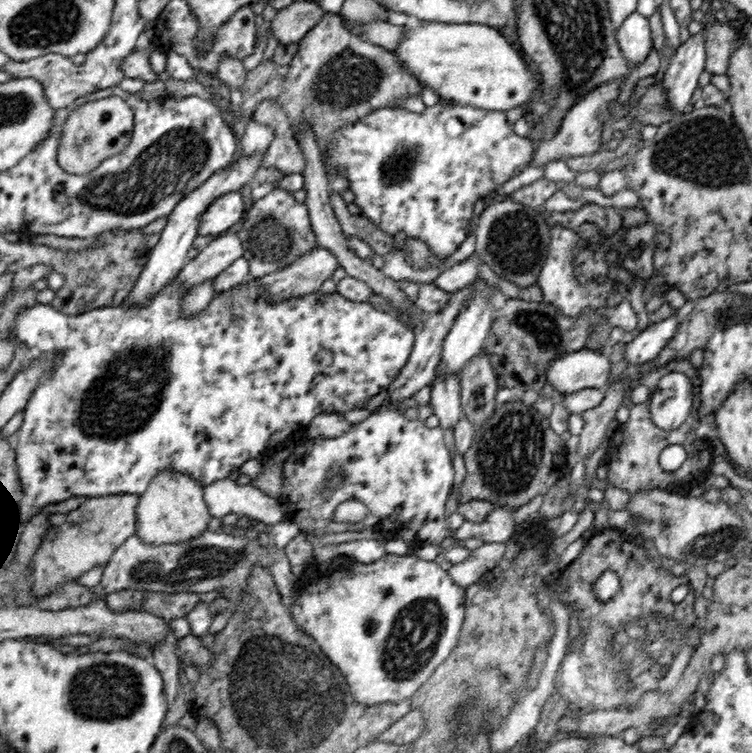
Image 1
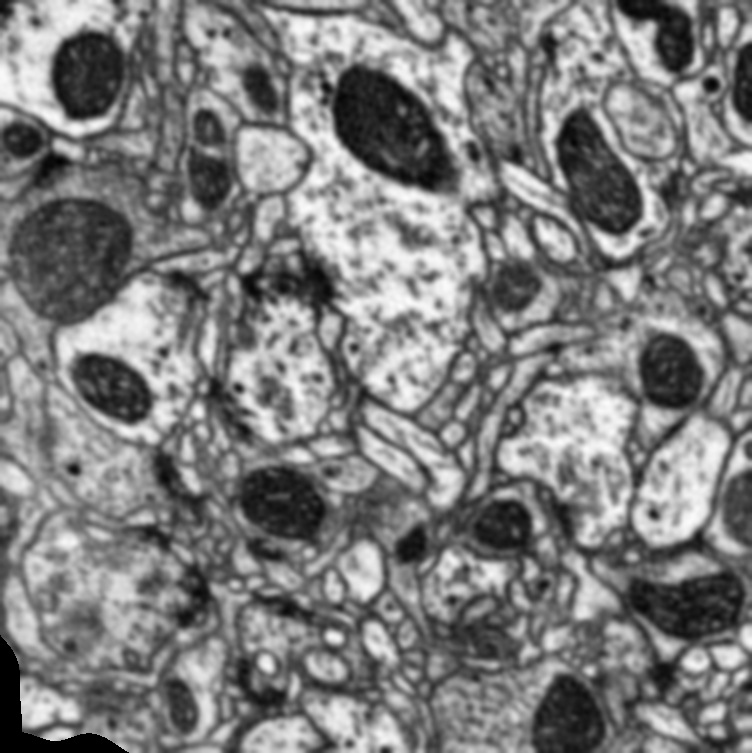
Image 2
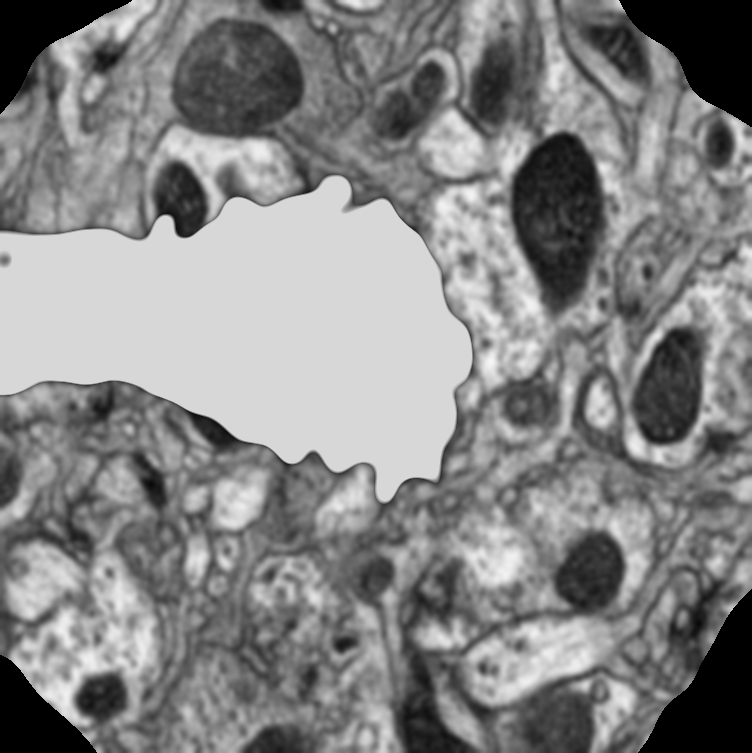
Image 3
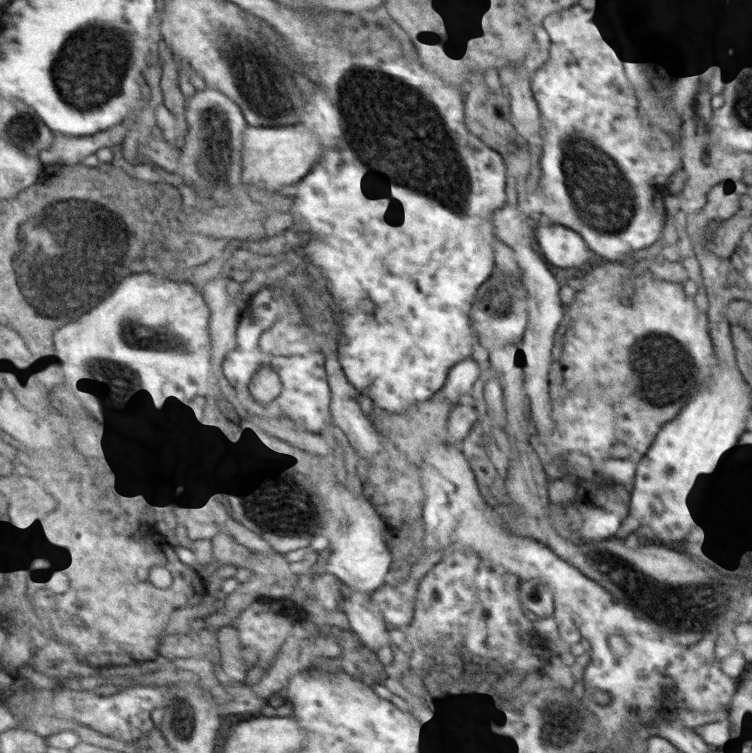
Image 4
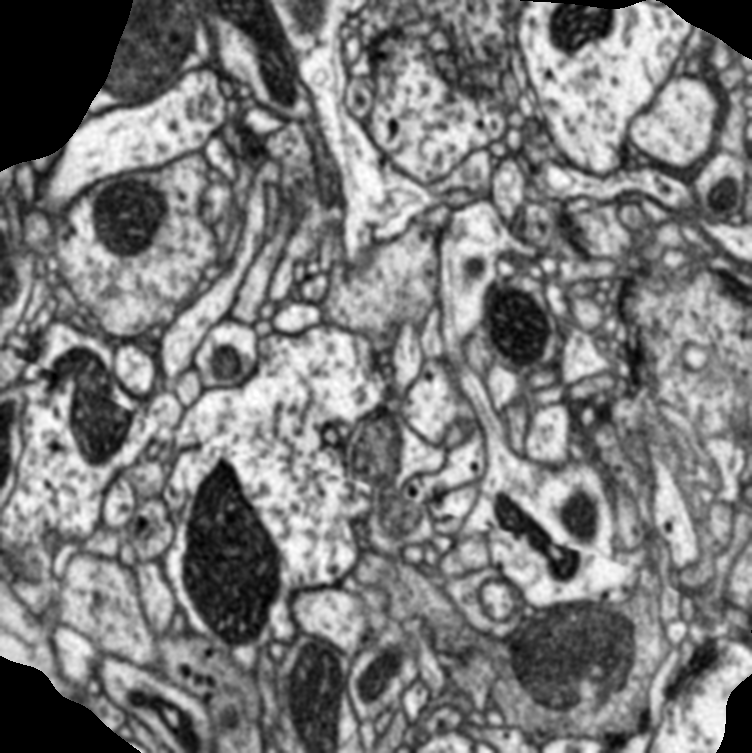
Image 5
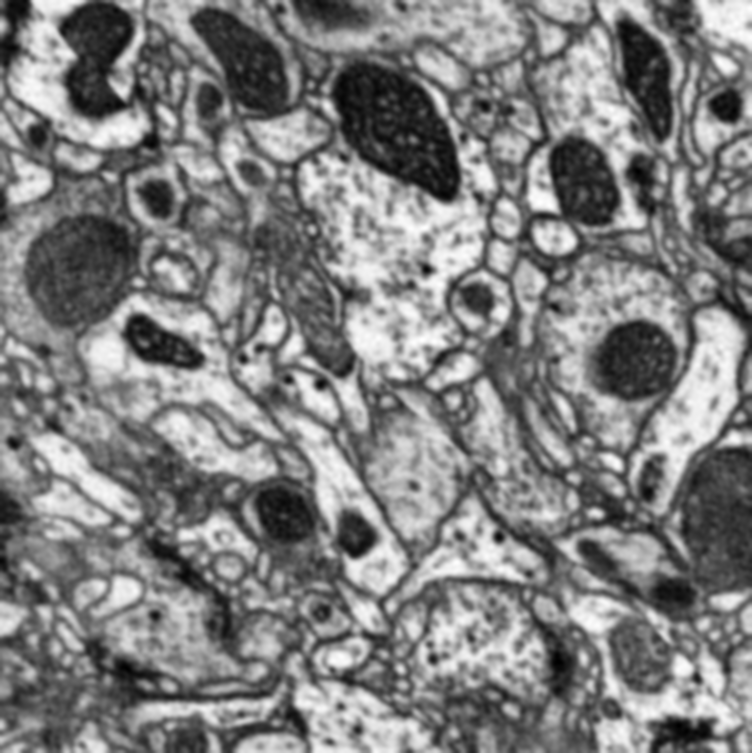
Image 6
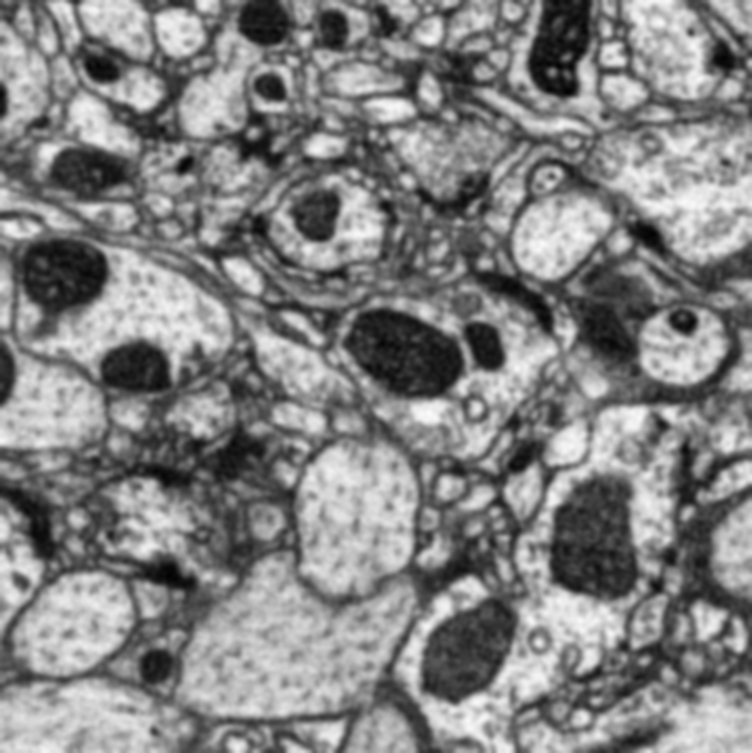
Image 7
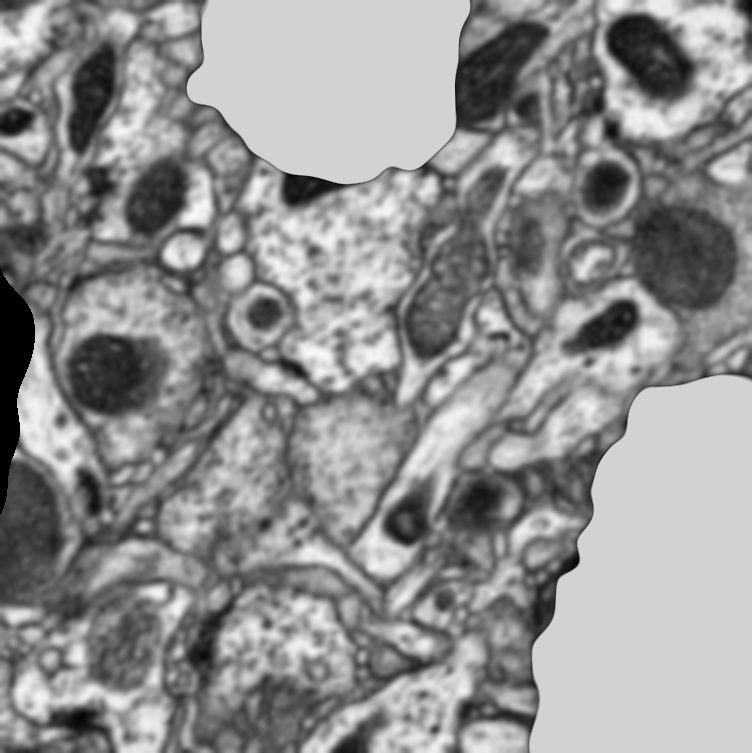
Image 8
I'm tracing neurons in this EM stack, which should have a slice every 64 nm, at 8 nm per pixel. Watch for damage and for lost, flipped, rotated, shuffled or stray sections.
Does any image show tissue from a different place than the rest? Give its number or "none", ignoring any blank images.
7

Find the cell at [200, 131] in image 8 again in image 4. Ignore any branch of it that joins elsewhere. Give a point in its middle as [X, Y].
[525, 115]

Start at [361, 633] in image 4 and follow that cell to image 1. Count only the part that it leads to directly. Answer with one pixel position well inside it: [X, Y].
[646, 347]

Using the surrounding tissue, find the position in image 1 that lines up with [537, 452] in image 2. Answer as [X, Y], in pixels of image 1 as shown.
[436, 209]

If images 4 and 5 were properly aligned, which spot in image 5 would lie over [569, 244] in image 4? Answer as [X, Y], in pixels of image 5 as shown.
[128, 370]

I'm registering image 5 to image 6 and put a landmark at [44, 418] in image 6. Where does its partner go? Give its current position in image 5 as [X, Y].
[661, 544]

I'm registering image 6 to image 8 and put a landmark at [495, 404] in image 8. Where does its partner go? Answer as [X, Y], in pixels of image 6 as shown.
[268, 416]

